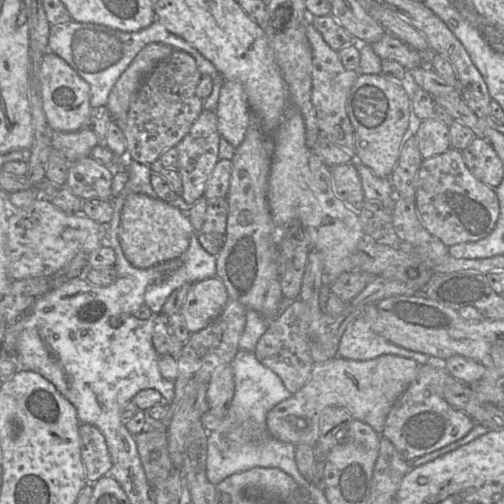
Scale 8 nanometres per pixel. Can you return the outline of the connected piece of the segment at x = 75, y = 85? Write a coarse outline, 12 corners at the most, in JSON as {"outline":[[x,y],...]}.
{"outline":[[52,52],[42,60],[43,111],[75,132],[92,110],[90,85]]}

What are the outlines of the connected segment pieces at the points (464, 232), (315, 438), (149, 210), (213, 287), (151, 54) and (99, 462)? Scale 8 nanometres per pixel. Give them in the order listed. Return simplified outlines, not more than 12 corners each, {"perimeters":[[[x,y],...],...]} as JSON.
{"perimeters":[[[452,147],[423,159],[415,206],[447,247],[487,237],[495,189]],[[386,354],[314,365],[266,416],[274,439],[314,446],[320,415],[345,408],[382,433],[417,378]],[[128,195],[120,241],[133,266],[179,258],[196,234],[177,205]],[[217,277],[193,283],[181,309],[193,334],[229,300]],[[146,45],[120,75],[106,107],[123,119],[144,78],[175,49]],[[80,423],[86,479],[95,483],[112,467],[105,438],[96,426]]]}

